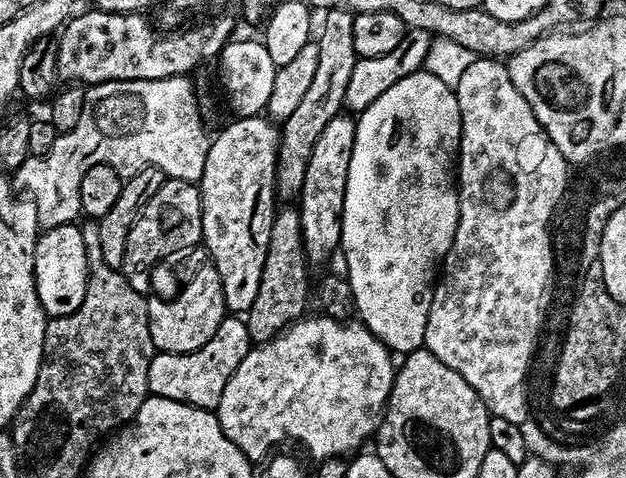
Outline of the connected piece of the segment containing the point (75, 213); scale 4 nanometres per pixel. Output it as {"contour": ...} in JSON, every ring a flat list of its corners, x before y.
{"contour":[[175,75,169,79,151,79,150,81,106,81,89,86,84,92,82,117,74,129,59,132,54,141,54,149,45,155,29,155,20,166,18,178,28,186,27,194,36,204,36,222,47,229,76,223,81,218,80,186,82,173,90,165,99,163,115,164,120,147,136,147,135,170,147,167,162,169,169,179,181,179,199,184,202,169,206,169,206,153,210,142,210,131,204,128,205,116,201,112,201,100,192,88,191,78]]}

